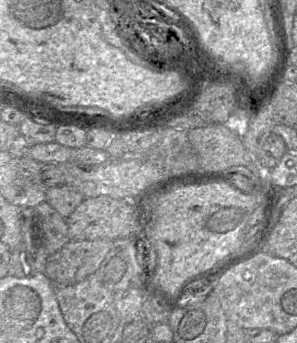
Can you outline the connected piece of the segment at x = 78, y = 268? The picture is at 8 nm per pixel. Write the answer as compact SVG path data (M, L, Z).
M110 239L70 240L60 250L48 255L42 271L55 288L64 288L76 284L97 271L112 244L113 240Z

